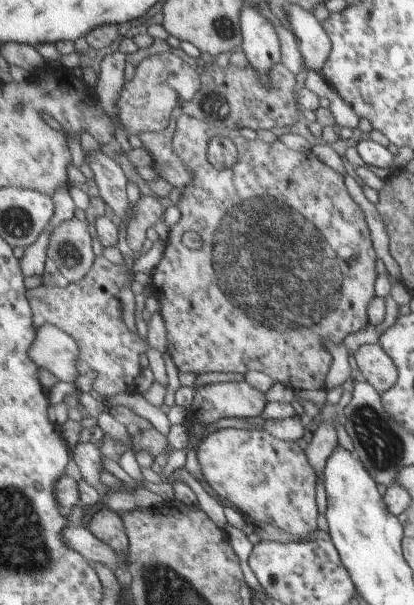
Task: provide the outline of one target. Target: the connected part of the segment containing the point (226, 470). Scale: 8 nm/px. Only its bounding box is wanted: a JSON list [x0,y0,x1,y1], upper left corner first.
[194,426,316,535]

